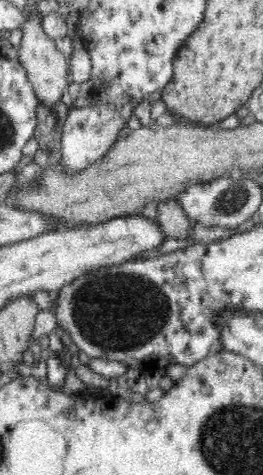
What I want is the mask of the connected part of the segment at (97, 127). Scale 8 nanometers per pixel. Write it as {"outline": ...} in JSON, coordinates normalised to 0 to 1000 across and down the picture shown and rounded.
{"outline":[[[323,227],[270,229],[251,244],[232,282],[232,331],[262,360],[293,360],[335,352],[369,335],[395,331],[437,305],[437,295],[468,265],[483,265],[506,236],[323,236]]]}

